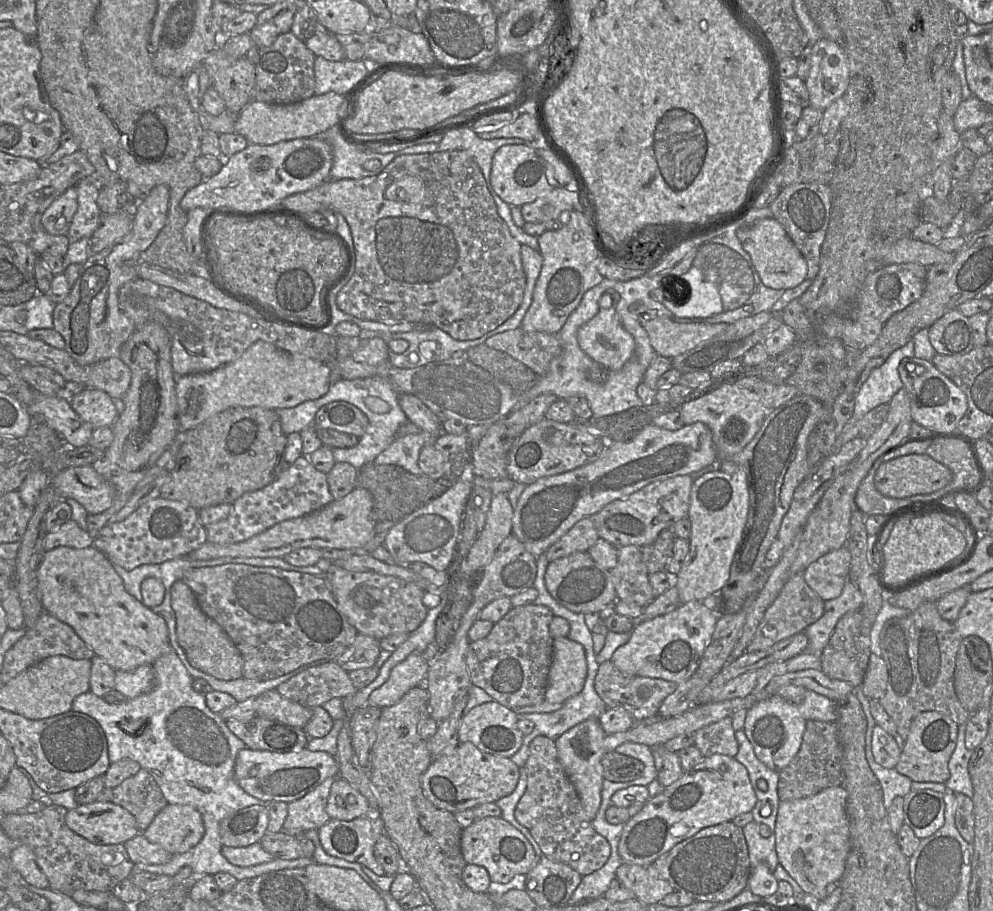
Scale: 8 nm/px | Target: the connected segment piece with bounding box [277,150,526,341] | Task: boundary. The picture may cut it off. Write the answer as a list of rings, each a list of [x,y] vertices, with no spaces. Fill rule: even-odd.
[[[448,150],[448,151],[436,151],[433,153],[422,153],[422,154],[404,154],[400,155],[396,158],[394,158],[379,174],[374,175],[374,176],[369,176],[361,179],[328,179],[324,181],[322,184],[318,185],[317,187],[304,191],[304,192],[299,192],[292,194],[288,197],[286,197],[281,204],[278,204],[281,209],[286,210],[286,211],[292,211],[292,212],[297,212],[297,213],[302,213],[305,214],[308,212],[319,212],[320,210],[332,210],[334,212],[339,212],[341,213],[346,221],[348,222],[348,225],[351,230],[351,234],[353,237],[353,243],[354,243],[354,249],[355,249],[355,256],[356,256],[356,263],[355,263],[355,270],[351,276],[351,278],[348,280],[348,282],[341,288],[339,293],[337,294],[336,297],[336,304],[337,307],[343,311],[346,314],[352,315],[357,317],[358,319],[363,319],[363,320],[377,320],[379,322],[387,323],[387,324],[396,324],[396,323],[402,323],[402,322],[410,322],[413,324],[426,324],[426,325],[431,325],[434,327],[437,327],[443,331],[445,331],[447,334],[449,334],[451,337],[453,337],[456,340],[474,340],[477,338],[480,338],[487,334],[488,332],[495,330],[498,326],[503,324],[506,320],[508,320],[519,308],[521,305],[521,302],[523,300],[524,296],[524,291],[526,288],[526,275],[523,269],[522,265],[522,257],[521,257],[521,246],[520,244],[510,233],[509,228],[505,221],[499,216],[497,212],[497,206],[495,204],[495,201],[490,194],[486,181],[484,178],[484,175],[477,164],[475,158],[470,152],[466,151],[461,151],[461,150]],[[404,176],[415,176],[419,177],[423,183],[425,184],[425,198],[420,202],[420,203],[410,203],[410,202],[402,202],[402,201],[392,201],[389,200],[385,197],[385,190],[386,188],[393,183],[394,181],[404,177]]]

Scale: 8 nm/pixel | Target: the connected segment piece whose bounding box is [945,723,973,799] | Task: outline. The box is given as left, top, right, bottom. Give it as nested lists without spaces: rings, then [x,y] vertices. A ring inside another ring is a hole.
[[[966,723],[958,725],[956,746],[948,762],[949,778],[945,782],[947,789],[961,793],[970,799],[973,797],[973,787],[969,774],[969,760],[972,751],[965,746]]]

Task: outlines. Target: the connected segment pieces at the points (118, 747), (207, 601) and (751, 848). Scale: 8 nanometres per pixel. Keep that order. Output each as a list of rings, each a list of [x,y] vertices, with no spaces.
[[[171,645],[152,666],[156,686],[151,691],[132,699],[124,699],[118,704],[109,704],[104,698],[88,691],[75,697],[71,707],[73,711],[92,717],[101,726],[107,739],[110,763],[122,759],[135,760],[152,775],[169,804],[190,805],[202,816],[205,832],[196,846],[187,852],[172,855],[165,864],[134,864],[133,873],[174,876],[181,868],[189,866],[197,877],[224,872],[239,881],[282,869],[305,868],[316,863],[310,857],[292,860],[275,858],[270,862],[240,867],[231,864],[224,857],[220,841],[221,821],[243,808],[266,804],[246,793],[235,779],[235,760],[238,752],[246,745],[229,730],[219,713],[214,713],[207,707],[205,694],[192,688],[193,677]]]
[[[224,564],[186,571],[181,582],[193,592],[201,610],[229,636],[243,659],[243,678],[267,681],[303,665],[335,661],[353,643],[358,632],[342,613],[323,577],[276,567]]]
[[[751,821],[742,828],[747,846],[751,870],[758,863],[766,863],[770,872],[773,873],[779,865],[775,846],[775,835],[771,832],[769,839],[765,839],[759,833],[759,824]]]

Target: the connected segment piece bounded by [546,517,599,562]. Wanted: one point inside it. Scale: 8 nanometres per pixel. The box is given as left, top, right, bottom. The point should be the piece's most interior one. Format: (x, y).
(583, 535)

